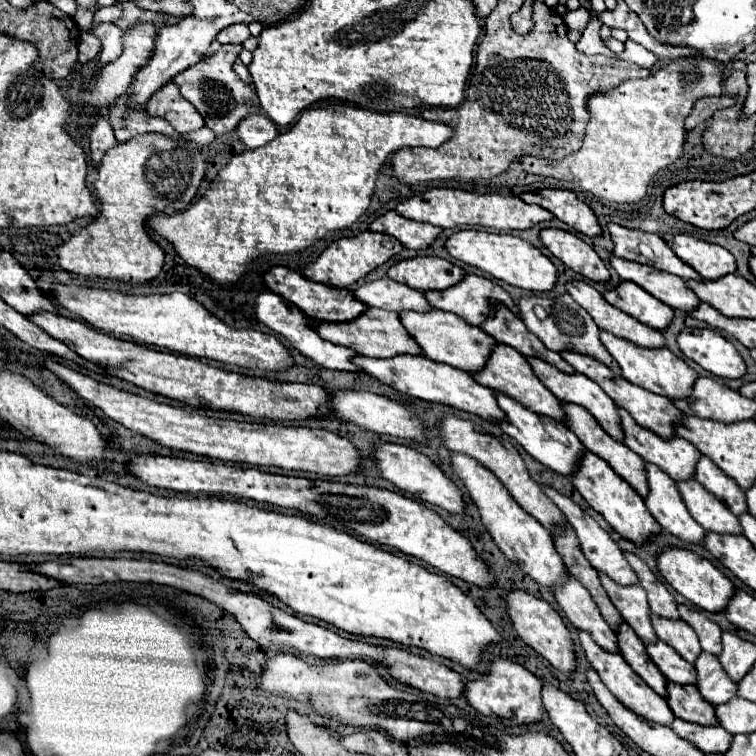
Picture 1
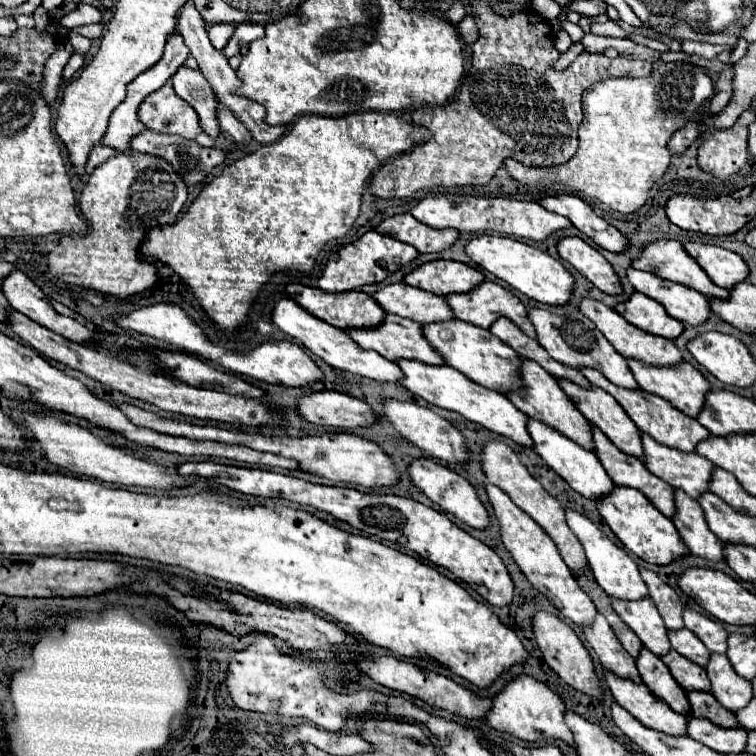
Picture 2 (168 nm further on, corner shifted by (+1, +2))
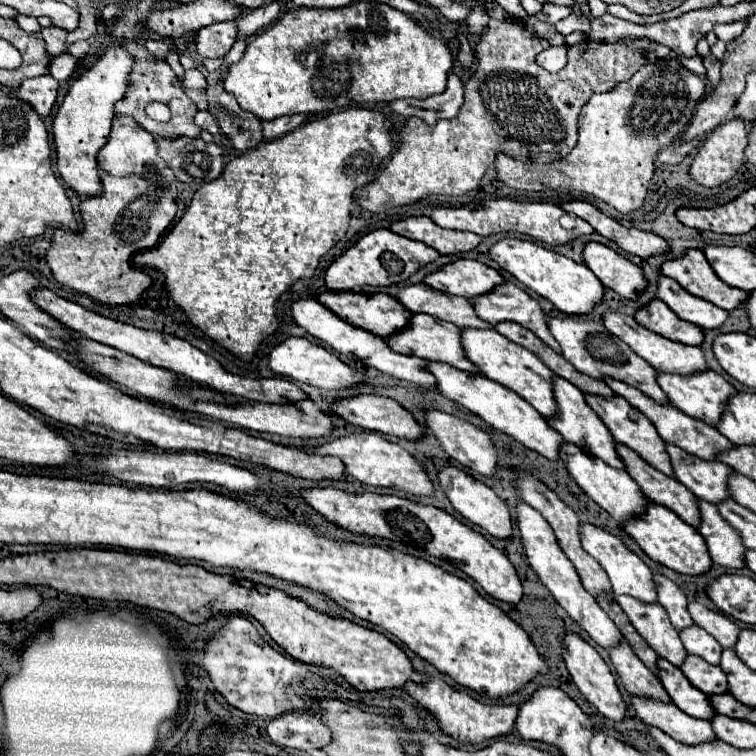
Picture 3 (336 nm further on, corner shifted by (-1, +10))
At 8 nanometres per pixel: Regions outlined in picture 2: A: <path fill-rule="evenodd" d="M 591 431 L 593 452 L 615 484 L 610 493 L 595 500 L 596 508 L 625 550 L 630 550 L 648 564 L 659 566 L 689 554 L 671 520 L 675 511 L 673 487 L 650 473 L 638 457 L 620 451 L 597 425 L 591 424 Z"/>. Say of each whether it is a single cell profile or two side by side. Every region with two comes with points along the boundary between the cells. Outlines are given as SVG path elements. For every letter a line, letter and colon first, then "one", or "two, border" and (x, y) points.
A: two, border (615, 485), (621, 484), (635, 488), (656, 508), (670, 518)

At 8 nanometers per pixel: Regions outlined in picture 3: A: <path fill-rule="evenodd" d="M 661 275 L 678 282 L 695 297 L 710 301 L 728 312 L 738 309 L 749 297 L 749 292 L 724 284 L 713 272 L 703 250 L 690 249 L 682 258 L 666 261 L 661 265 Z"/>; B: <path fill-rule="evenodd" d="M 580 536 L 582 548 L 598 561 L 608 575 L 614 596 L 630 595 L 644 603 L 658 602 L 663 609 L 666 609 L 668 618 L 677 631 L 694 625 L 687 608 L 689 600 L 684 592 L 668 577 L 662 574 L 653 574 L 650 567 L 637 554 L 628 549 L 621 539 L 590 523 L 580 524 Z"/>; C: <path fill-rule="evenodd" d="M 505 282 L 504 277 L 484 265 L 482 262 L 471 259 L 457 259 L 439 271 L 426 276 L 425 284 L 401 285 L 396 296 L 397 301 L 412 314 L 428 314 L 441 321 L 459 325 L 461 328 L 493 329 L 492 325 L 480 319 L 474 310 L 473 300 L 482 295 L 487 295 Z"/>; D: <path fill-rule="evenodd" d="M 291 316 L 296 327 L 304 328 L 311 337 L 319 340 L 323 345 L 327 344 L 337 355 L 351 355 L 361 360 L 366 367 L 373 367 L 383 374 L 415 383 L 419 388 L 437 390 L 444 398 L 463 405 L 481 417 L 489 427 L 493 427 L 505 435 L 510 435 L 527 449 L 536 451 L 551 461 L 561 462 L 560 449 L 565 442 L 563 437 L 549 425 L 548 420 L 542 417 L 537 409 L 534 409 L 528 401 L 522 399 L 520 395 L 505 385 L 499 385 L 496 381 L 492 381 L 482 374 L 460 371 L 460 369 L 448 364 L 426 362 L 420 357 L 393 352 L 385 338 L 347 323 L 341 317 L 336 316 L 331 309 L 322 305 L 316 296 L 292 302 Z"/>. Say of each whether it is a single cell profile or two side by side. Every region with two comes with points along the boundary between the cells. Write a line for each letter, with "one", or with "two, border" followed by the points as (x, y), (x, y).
A: one
B: two, border (653, 574), (656, 588), (657, 601)
C: two, border (425, 284), (437, 290), (465, 296), (472, 300)
D: two, border (429, 362), (427, 368), (436, 379), (437, 389)

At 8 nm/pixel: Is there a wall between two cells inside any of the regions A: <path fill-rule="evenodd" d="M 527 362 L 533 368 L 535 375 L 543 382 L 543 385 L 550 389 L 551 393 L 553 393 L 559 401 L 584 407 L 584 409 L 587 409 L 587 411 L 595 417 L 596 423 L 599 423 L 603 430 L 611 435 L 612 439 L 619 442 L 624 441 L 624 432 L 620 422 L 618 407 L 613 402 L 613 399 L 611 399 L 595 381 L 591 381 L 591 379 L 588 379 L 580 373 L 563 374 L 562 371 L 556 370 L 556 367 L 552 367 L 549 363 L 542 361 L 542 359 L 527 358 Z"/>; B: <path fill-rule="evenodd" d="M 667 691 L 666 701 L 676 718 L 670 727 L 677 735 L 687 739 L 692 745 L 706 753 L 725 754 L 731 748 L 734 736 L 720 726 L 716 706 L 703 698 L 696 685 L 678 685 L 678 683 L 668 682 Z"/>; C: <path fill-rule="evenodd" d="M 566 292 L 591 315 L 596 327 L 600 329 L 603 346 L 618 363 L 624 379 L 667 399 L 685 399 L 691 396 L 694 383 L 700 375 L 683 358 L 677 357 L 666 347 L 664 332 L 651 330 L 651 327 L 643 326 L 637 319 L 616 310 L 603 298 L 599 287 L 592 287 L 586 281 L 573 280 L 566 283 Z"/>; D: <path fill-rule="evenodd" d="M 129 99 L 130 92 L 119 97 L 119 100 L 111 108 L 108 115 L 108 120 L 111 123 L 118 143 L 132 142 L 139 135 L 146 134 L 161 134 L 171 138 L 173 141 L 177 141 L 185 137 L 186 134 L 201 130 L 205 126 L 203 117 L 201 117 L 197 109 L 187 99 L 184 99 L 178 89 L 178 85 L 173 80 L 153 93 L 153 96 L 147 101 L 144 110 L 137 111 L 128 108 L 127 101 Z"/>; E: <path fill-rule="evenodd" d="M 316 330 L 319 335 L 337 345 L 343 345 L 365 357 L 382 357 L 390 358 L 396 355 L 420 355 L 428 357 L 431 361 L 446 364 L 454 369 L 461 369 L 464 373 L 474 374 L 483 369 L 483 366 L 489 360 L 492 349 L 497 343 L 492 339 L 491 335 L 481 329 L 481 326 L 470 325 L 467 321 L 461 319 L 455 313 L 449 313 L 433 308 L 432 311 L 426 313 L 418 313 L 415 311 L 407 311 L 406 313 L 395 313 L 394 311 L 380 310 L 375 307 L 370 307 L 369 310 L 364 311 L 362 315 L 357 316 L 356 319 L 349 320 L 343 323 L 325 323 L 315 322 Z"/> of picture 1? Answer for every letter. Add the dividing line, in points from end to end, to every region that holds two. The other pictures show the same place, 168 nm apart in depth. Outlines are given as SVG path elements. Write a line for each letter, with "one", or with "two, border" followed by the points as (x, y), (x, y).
A: one
B: two, border (676, 718), (704, 725), (719, 726)
C: two, border (600, 331), (611, 332), (629, 342), (633, 342), (637, 346), (645, 348), (665, 347)
D: two, border (144, 109), (151, 116), (164, 118), (183, 136)
E: two, border (400, 314), (399, 317), (404, 328), (418, 344), (422, 355)

